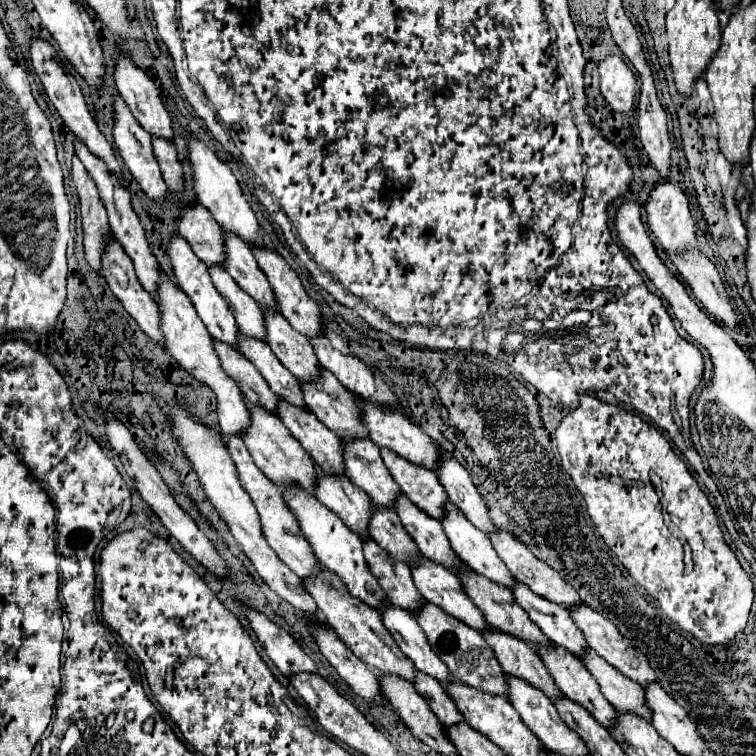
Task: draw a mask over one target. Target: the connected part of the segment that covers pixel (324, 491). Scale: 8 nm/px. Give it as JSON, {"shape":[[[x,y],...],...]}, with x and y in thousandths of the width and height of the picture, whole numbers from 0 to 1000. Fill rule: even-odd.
{"shape":[[[426,628],[418,639],[418,657],[439,679],[444,679],[455,694],[468,702],[479,716],[489,713],[487,687],[492,684],[489,657],[460,636],[458,628]]]}

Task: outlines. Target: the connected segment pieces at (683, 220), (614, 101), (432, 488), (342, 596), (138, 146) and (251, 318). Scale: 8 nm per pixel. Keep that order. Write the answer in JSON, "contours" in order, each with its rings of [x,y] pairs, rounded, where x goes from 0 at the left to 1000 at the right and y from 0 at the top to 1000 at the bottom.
{"contours":[[[[886,234],[884,237],[870,237],[868,245],[862,247],[862,253],[854,263],[854,298],[878,329],[899,332],[907,324],[913,324],[913,327],[921,324],[921,298],[918,298],[915,284],[913,284],[910,263],[902,255],[899,245],[894,239],[889,239]]],[[[807,73],[794,86],[794,120],[807,144],[817,149],[831,149],[839,139],[844,104],[831,83],[820,75]]],[[[503,594],[503,602],[537,657],[545,660],[545,665],[550,665],[556,676],[582,689],[582,671],[593,668],[593,655],[579,631],[571,623],[526,604],[516,594]]],[[[431,753],[421,763],[402,769],[402,774],[407,784],[415,790],[421,808],[426,811],[431,824],[444,835],[444,840],[460,853],[460,858],[474,872],[479,872],[487,882],[500,885],[505,893],[526,893],[529,898],[548,903],[550,882],[545,882],[545,874],[529,861],[529,856],[524,853],[524,848],[519,845],[508,824],[503,824],[503,813],[497,811],[497,806],[492,808],[492,803],[487,803],[484,798],[476,798],[476,792],[468,792],[455,776],[455,771]]],[[[159,126],[151,128],[151,147],[153,147],[153,157],[151,157],[151,187],[153,187],[153,194],[164,210],[164,216],[169,218],[175,234],[180,237],[180,242],[188,247],[188,253],[193,255],[196,263],[206,266],[206,269],[217,269],[220,258],[222,258],[222,247],[214,237],[214,229],[212,229],[212,221],[209,221],[209,213],[204,208],[204,200],[201,200],[201,187],[198,187],[198,179],[185,171],[183,160],[175,155],[169,139],[164,136],[164,131]]],[[[278,353],[278,366],[286,382],[291,385],[291,390],[299,396],[304,411],[310,414],[317,438],[331,448],[352,451],[349,448],[349,414],[344,403],[333,393],[328,393],[323,385],[317,385],[312,372],[294,353]]]]}

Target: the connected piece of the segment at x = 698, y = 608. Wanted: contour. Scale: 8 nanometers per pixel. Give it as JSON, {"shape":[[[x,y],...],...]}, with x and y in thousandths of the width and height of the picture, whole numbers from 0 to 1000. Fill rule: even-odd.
{"shape":[[[770,522],[765,541],[751,546],[735,567],[735,586],[743,604],[743,618],[770,652],[791,705],[807,729],[823,742],[839,769],[873,798],[876,808],[899,832],[915,837],[923,848],[934,853],[958,853],[971,845],[971,840],[987,829],[997,792],[995,769],[976,745],[966,721],[958,716],[958,705],[934,652],[913,628],[907,612],[889,597],[881,578],[844,549],[820,541],[817,536],[804,536],[783,528],[780,522]],[[860,623],[876,636],[876,649],[884,663],[881,676],[889,697],[878,692],[876,669],[860,636]]]}

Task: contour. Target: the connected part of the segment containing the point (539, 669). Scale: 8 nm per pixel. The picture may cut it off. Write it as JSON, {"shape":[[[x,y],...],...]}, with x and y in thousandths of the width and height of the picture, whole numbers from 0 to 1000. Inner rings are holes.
{"shape":[[[646,832],[638,835],[643,851],[653,858],[656,872],[661,877],[661,882],[667,885],[667,890],[672,893],[685,893],[685,898],[693,898],[696,903],[704,903],[704,909],[714,909],[714,914],[720,914],[720,919],[725,919],[725,925],[735,927],[735,919],[743,919],[730,898],[730,893],[725,890],[725,885],[720,882],[717,872],[712,869],[712,864],[693,848],[667,840],[656,832]]]}

